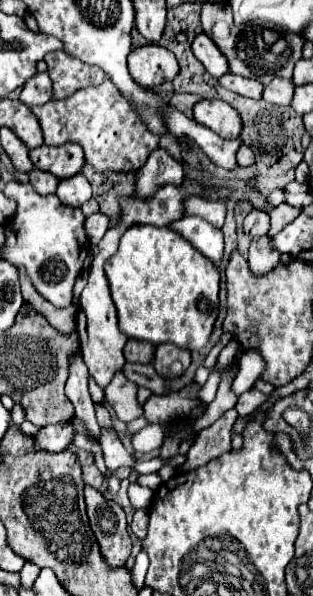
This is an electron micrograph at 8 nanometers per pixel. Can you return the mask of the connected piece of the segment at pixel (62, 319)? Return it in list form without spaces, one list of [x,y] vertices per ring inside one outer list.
[[[21,268],[19,270],[19,276],[21,276],[21,292],[23,292],[23,298],[27,304],[31,304],[39,314],[45,316],[45,320],[49,324],[53,324],[59,332],[65,332],[65,334],[71,334],[75,330],[75,312],[77,312],[77,306],[71,304],[67,308],[55,308],[51,302],[47,302],[43,296],[39,296],[29,280],[29,276],[25,274],[25,270]]]

